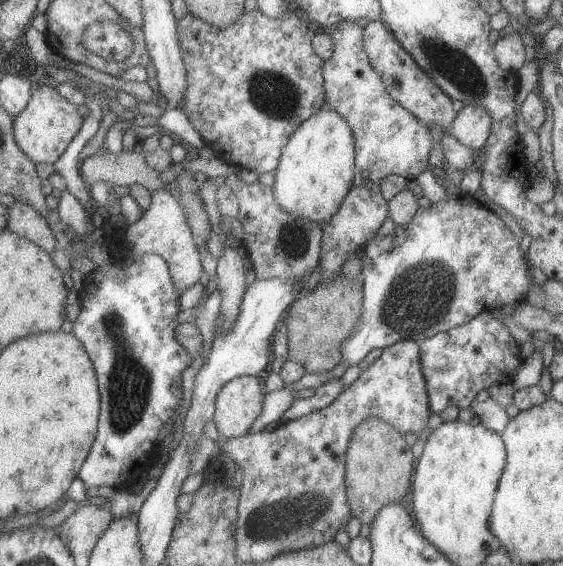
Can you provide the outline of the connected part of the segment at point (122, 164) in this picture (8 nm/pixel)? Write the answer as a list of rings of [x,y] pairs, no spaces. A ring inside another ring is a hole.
[[[100,147],[93,156],[82,162],[81,175],[88,188],[99,181],[113,187],[141,184],[151,193],[159,188],[169,187],[173,190],[174,187],[174,184],[165,184],[161,173],[158,174],[145,162],[143,152],[133,149],[113,153]]]

